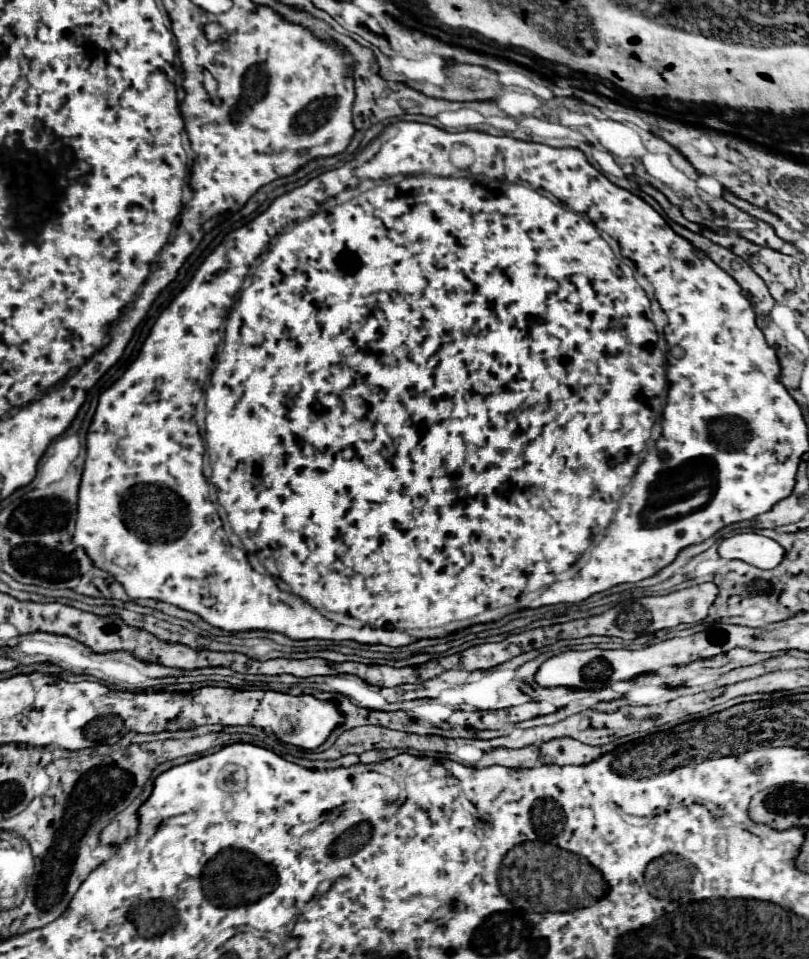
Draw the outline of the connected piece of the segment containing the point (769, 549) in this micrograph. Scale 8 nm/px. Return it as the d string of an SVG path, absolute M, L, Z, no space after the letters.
M743 532L723 540L719 556L727 560L743 560L755 568L775 568L783 560L783 548L771 538Z

